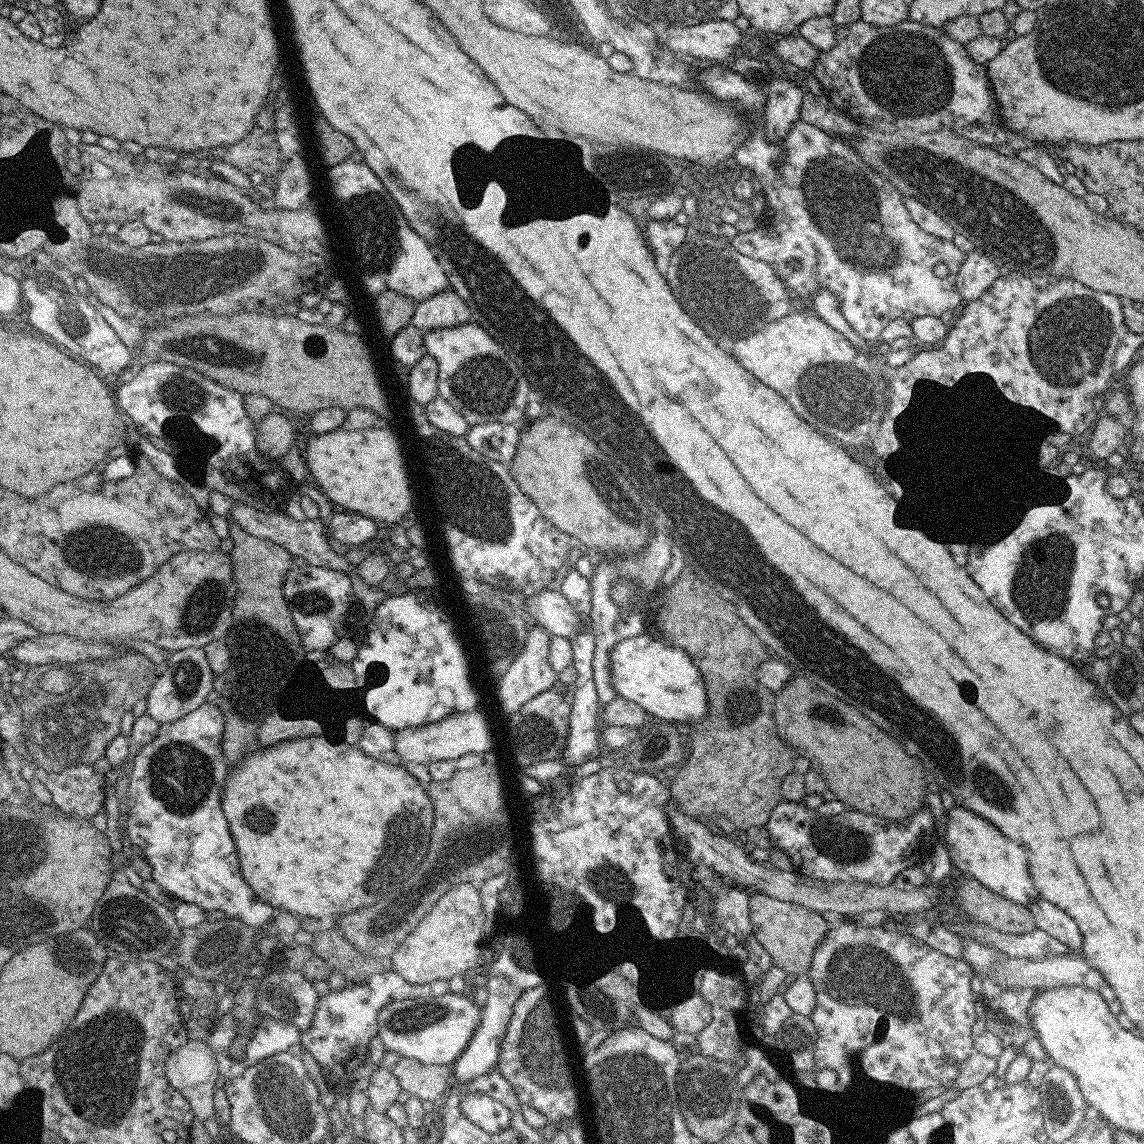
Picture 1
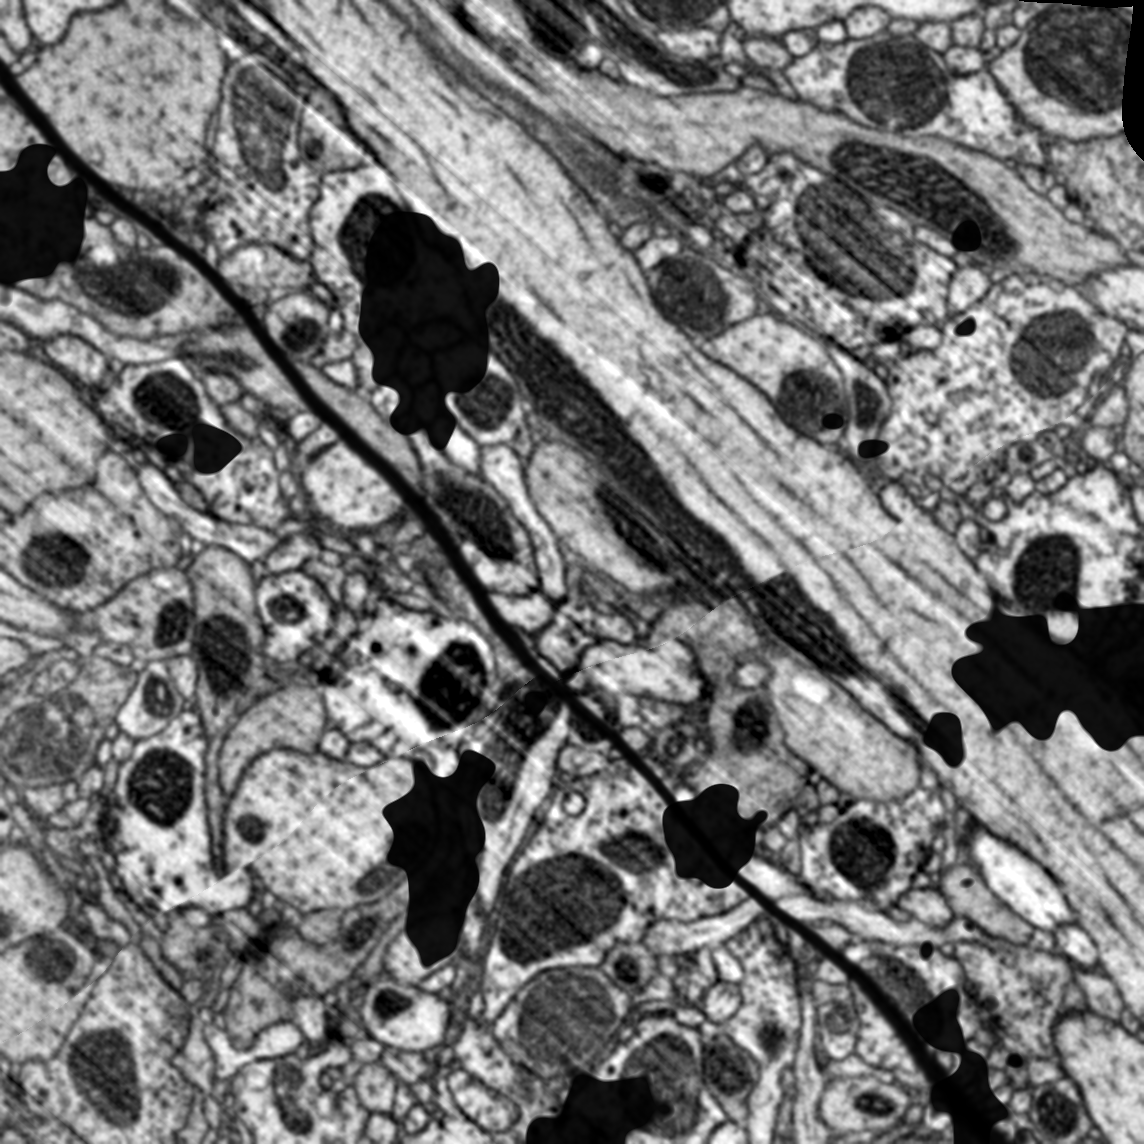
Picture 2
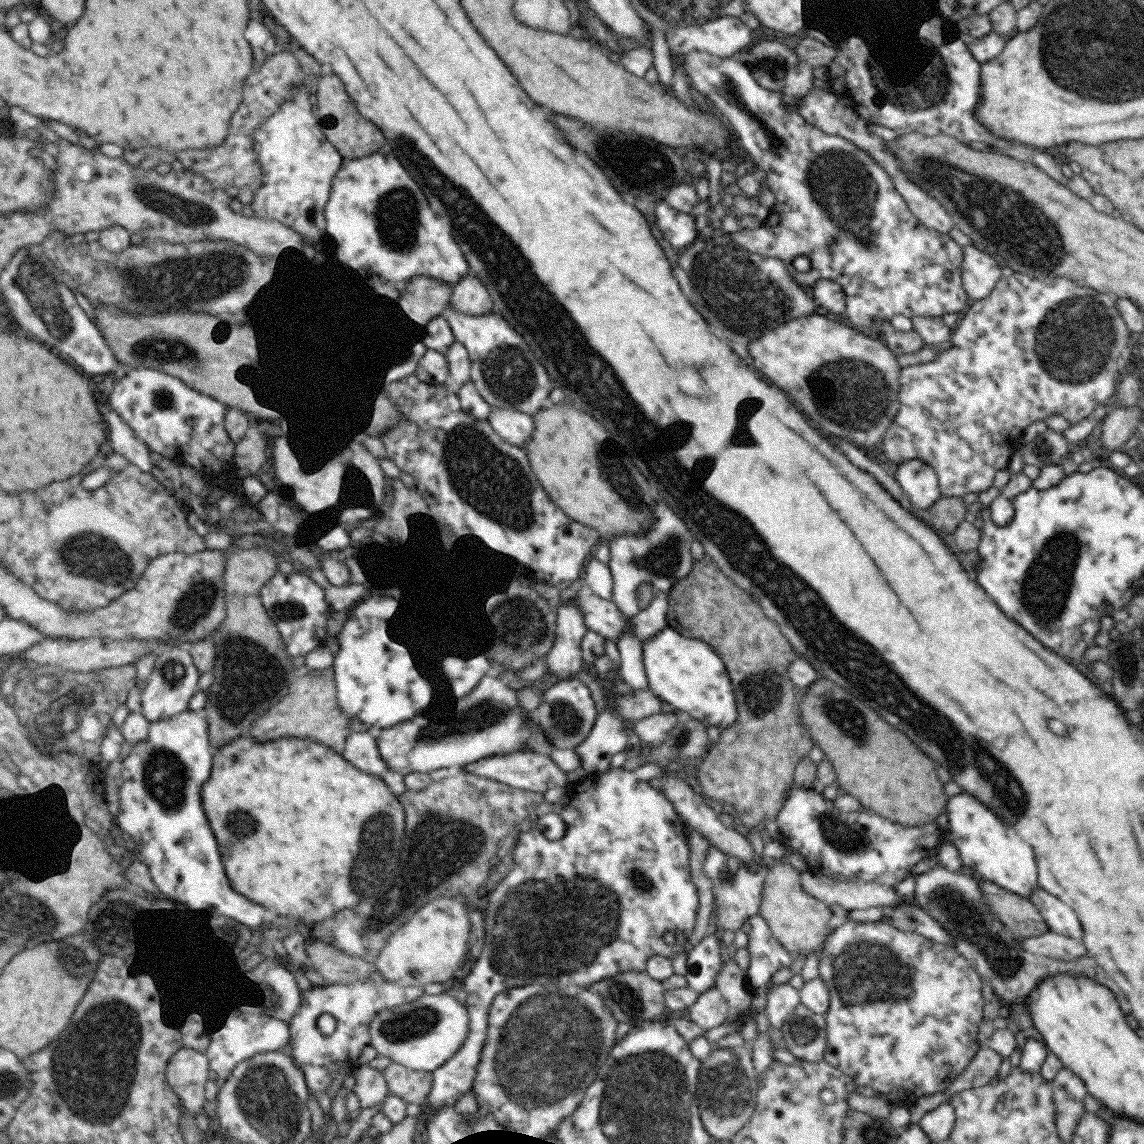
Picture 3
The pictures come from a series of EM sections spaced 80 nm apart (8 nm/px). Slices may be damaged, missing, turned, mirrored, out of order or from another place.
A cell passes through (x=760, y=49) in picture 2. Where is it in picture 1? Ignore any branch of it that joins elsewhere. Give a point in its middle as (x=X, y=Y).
(x=796, y=50)

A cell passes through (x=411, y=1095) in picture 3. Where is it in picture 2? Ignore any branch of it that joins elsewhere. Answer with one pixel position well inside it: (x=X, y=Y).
(x=409, y=1068)

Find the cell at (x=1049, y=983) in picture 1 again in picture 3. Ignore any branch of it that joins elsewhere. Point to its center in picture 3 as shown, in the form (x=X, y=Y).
(x=955, y=901)

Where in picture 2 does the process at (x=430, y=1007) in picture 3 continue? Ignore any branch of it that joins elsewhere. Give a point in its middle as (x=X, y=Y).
(x=405, y=1017)

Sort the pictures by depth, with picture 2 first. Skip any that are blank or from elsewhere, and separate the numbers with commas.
2, 1, 3

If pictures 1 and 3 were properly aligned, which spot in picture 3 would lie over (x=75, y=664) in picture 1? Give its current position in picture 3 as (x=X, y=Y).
(x=64, y=667)

